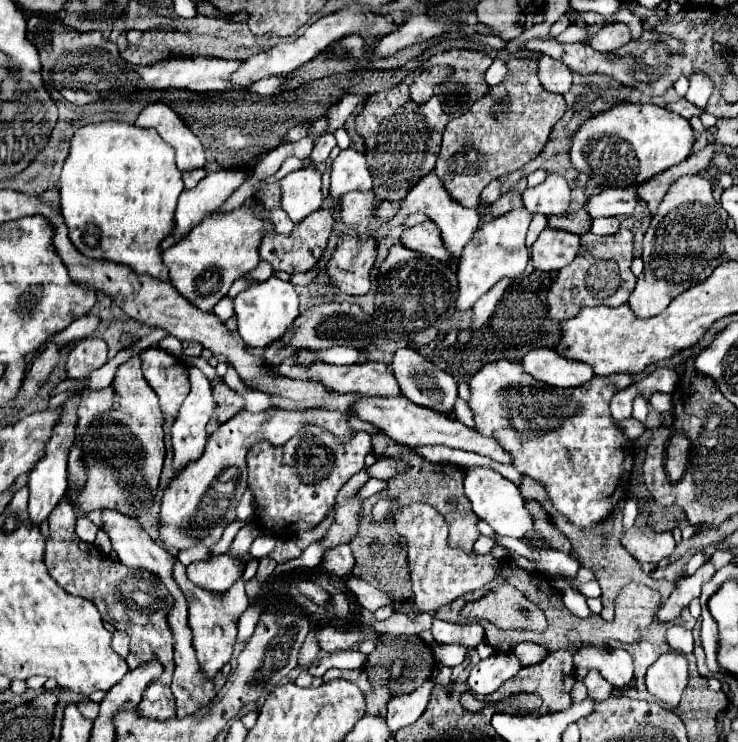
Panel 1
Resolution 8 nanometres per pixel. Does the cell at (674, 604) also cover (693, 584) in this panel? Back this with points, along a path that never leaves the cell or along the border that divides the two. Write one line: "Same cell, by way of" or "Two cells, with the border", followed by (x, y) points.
Same cell, by way of (682, 593)

